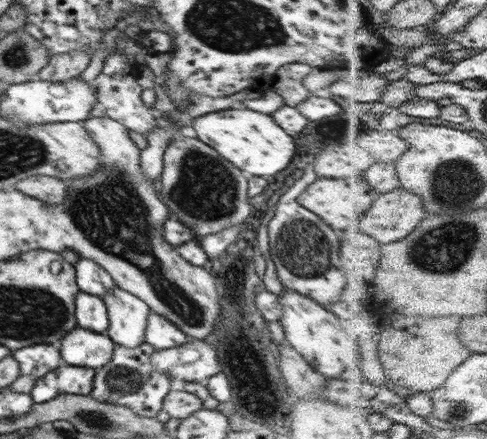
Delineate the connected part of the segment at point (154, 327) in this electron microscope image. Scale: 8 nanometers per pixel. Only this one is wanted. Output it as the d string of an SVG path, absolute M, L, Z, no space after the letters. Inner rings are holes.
M150 312L144 339L145 343L151 345L156 351L161 351L187 343L190 338L180 330L180 327L171 323L171 320Z

